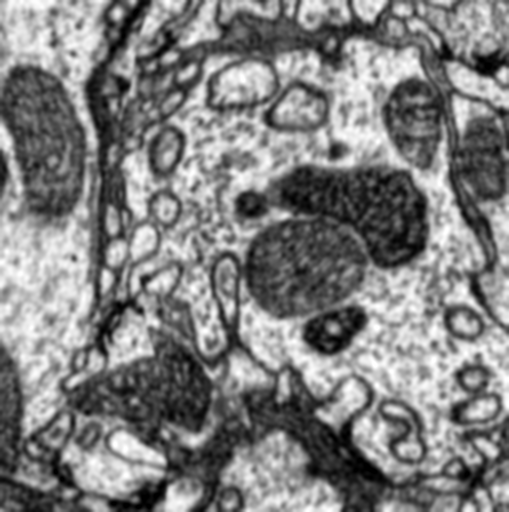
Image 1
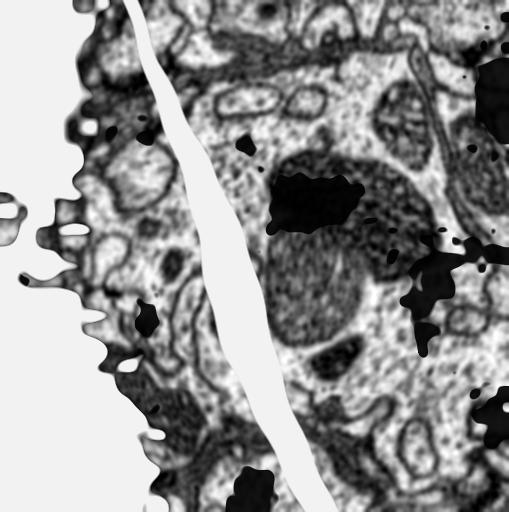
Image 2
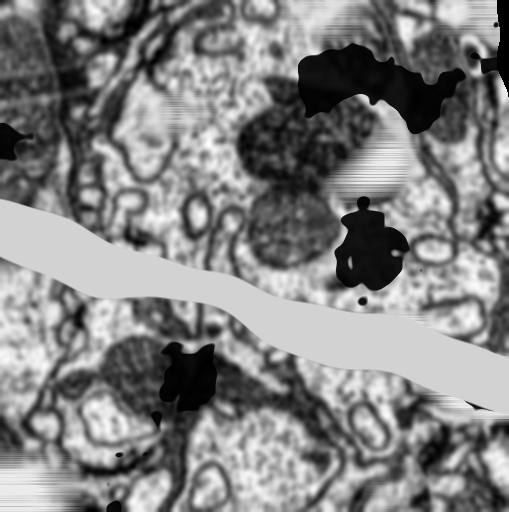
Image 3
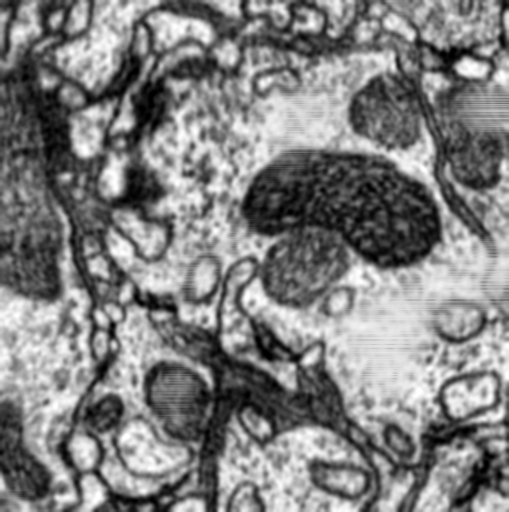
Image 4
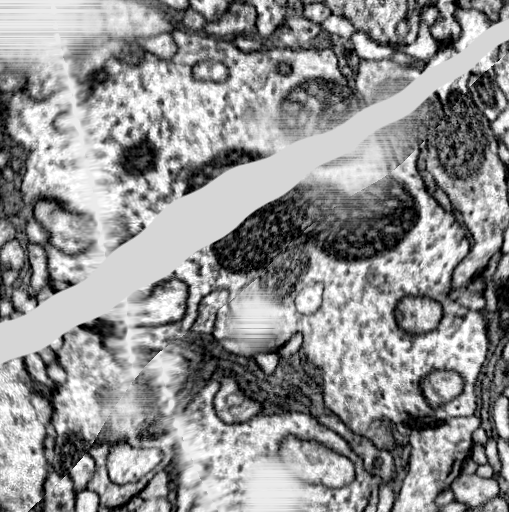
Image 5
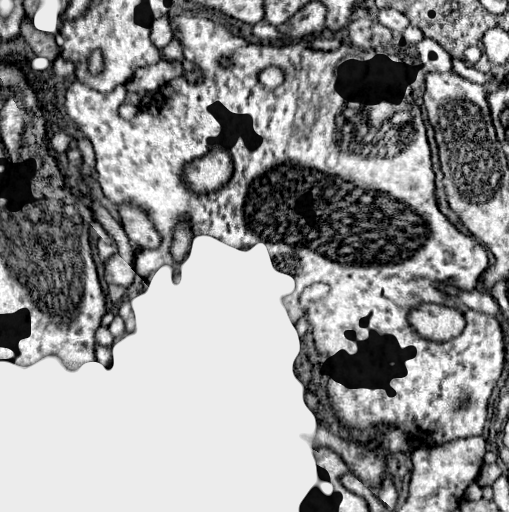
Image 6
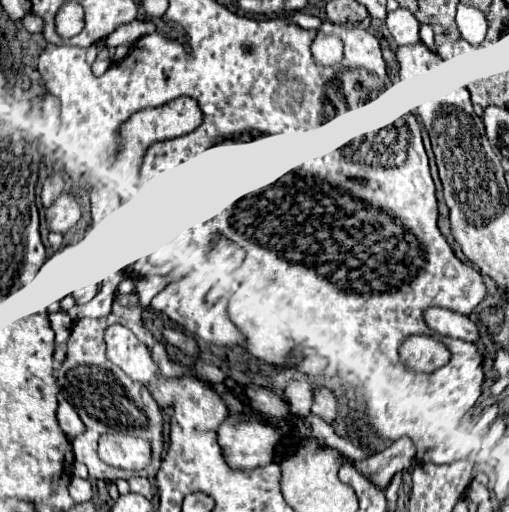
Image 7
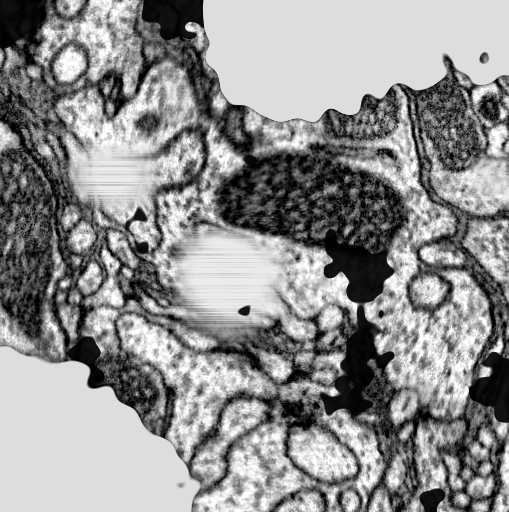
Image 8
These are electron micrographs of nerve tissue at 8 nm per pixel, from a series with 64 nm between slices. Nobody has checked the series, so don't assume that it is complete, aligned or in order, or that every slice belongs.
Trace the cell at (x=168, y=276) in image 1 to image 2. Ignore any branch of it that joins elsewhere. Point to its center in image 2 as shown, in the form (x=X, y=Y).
(x=127, y=303)

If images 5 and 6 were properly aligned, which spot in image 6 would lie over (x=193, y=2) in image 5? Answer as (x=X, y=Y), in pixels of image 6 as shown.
(x=263, y=11)

